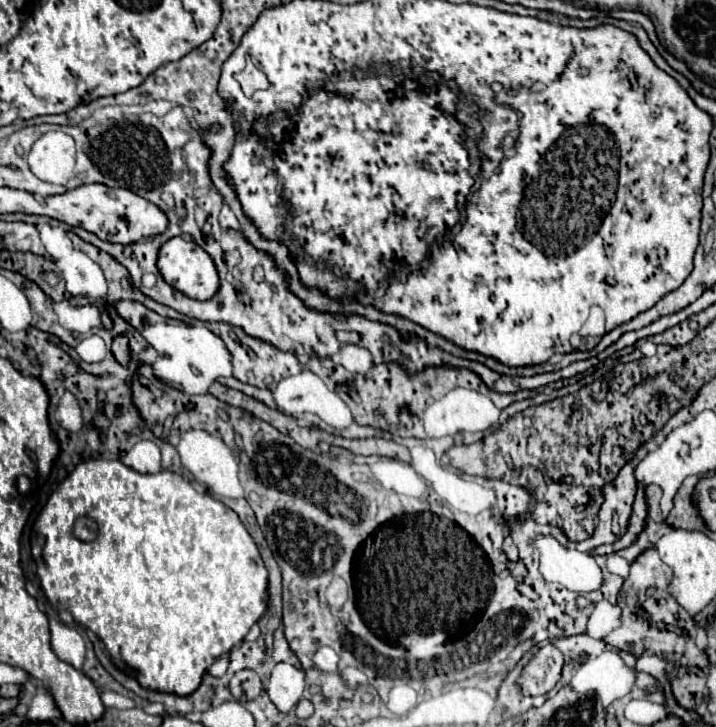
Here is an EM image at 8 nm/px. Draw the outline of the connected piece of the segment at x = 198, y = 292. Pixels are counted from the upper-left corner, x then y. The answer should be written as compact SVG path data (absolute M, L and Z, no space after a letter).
M173 237L167 243L163 243L159 249L157 267L159 267L159 273L163 275L163 279L171 287L175 287L177 291L181 291L183 295L187 295L191 299L207 301L219 289L219 275L217 275L217 269L213 265L213 259L191 239Z

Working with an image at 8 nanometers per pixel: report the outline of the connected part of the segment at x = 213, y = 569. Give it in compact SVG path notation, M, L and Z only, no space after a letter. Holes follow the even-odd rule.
M97 459L97 461L85 461L75 467L73 473L53 491L49 497L47 505L35 519L33 527L37 533L45 539L43 545L43 563L39 567L39 579L41 587L53 605L59 611L69 611L73 619L91 629L105 645L105 649L111 655L111 661L115 667L129 677L137 679L141 687L159 691L159 693L195 693L203 681L203 675L209 671L209 667L221 659L221 655L229 653L233 645L241 643L247 635L247 631L265 615L267 603L269 603L269 593L267 593L267 569L263 565L263 559L259 557L259 549L251 535L247 533L245 525L239 521L237 513L225 507L221 501L213 499L209 493L197 493L189 481L185 481L181 475L173 471L161 471L157 475L141 475L127 465L123 465L119 459ZM89 515L99 523L99 537L91 543L83 543L73 537L71 527L77 517Z

